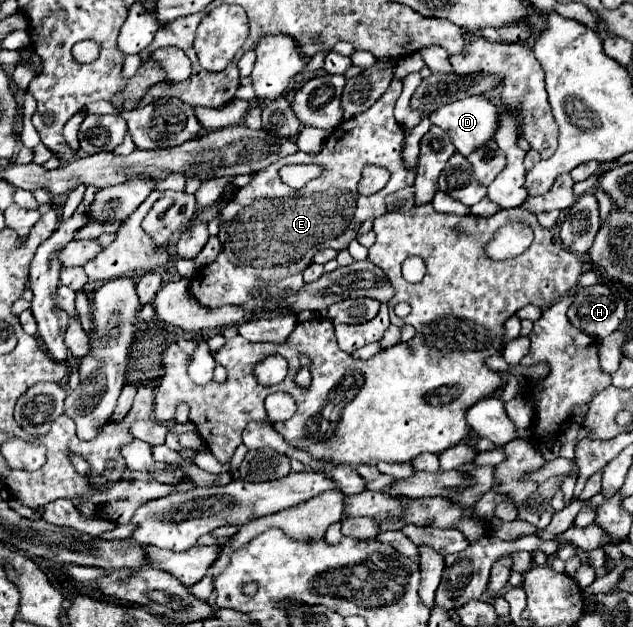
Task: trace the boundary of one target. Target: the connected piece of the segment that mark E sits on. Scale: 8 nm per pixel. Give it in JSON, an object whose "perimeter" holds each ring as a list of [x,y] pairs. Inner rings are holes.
{"perimeter":[[[395,78],[387,92],[363,114],[341,122],[327,138],[319,154],[297,152],[277,160],[273,166],[253,174],[251,182],[235,192],[229,204],[223,208],[219,240],[221,254],[217,260],[201,270],[191,280],[191,294],[195,300],[209,308],[235,304],[259,318],[277,318],[291,314],[287,308],[269,310],[265,304],[283,302],[289,292],[299,292],[303,282],[303,270],[311,264],[317,250],[333,248],[343,250],[349,240],[357,236],[359,224],[367,218],[379,218],[385,214],[385,196],[407,188],[415,180],[415,172],[405,170],[401,160],[403,128],[393,116],[395,100],[401,94],[401,80]],[[285,164],[321,164],[325,174],[305,184],[301,190],[289,188],[279,178],[279,168]],[[367,164],[387,168],[391,180],[387,186],[365,198],[357,192],[361,170]],[[279,268],[279,270],[271,270]]]}

